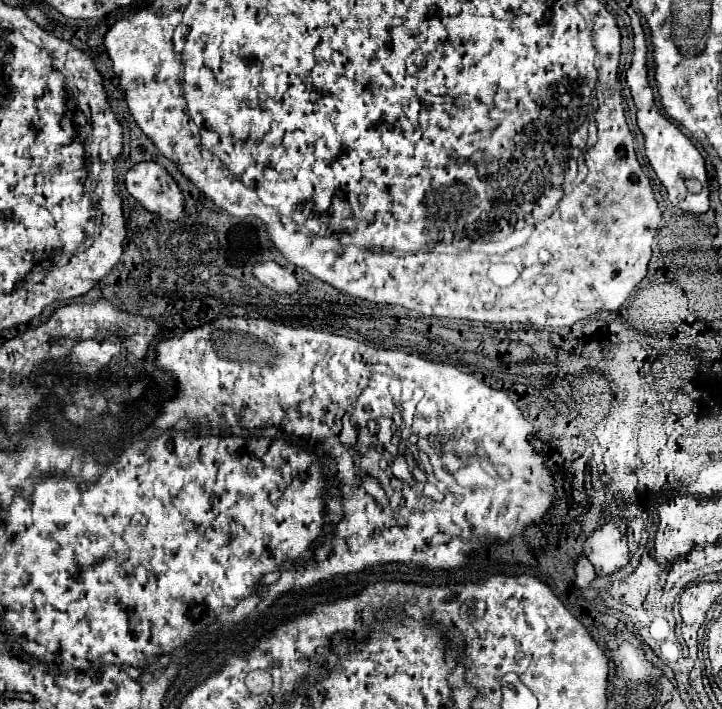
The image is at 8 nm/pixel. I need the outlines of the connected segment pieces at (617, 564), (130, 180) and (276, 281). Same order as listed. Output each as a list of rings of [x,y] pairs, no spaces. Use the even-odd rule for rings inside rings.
[[[614,523],[598,527],[584,543],[584,555],[596,569],[596,575],[612,575],[628,563],[626,535]]]
[[[154,161],[130,169],[126,173],[126,189],[142,207],[166,221],[182,221],[186,217],[182,191],[172,175]]]
[[[274,261],[258,263],[254,267],[254,275],[260,283],[264,283],[268,289],[272,289],[276,293],[296,293],[300,287],[298,279]]]

